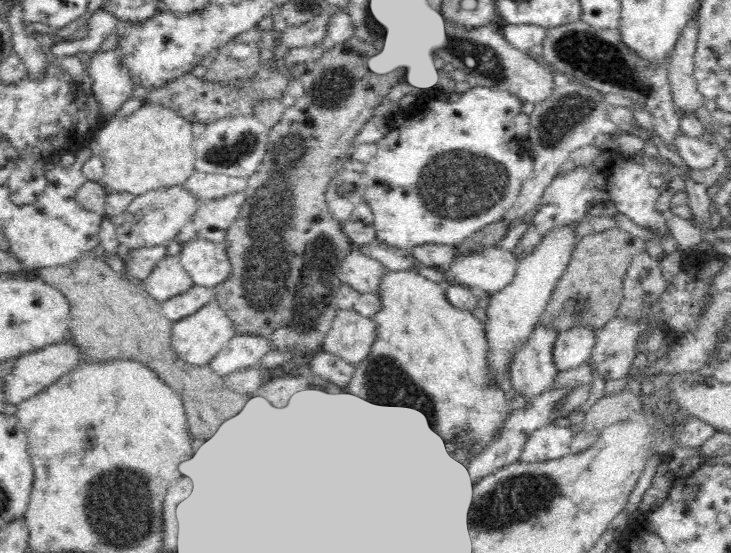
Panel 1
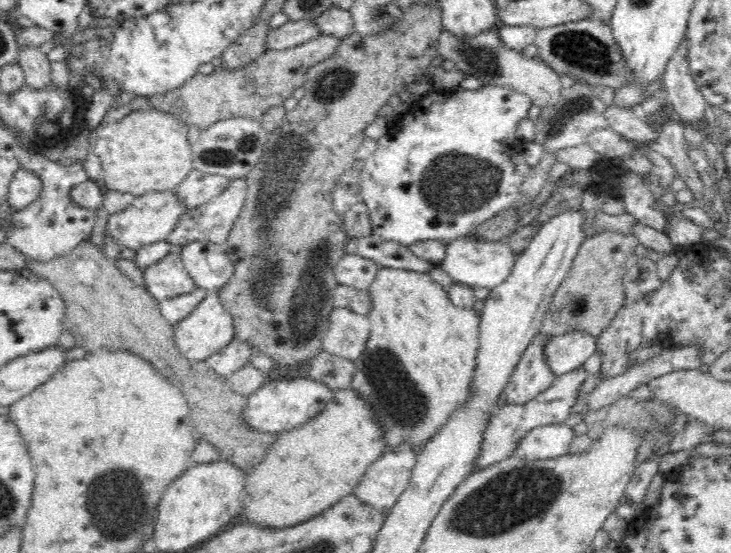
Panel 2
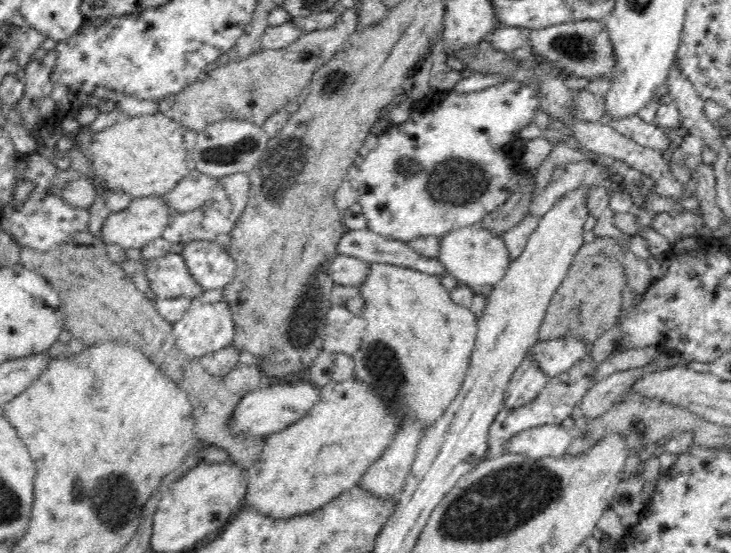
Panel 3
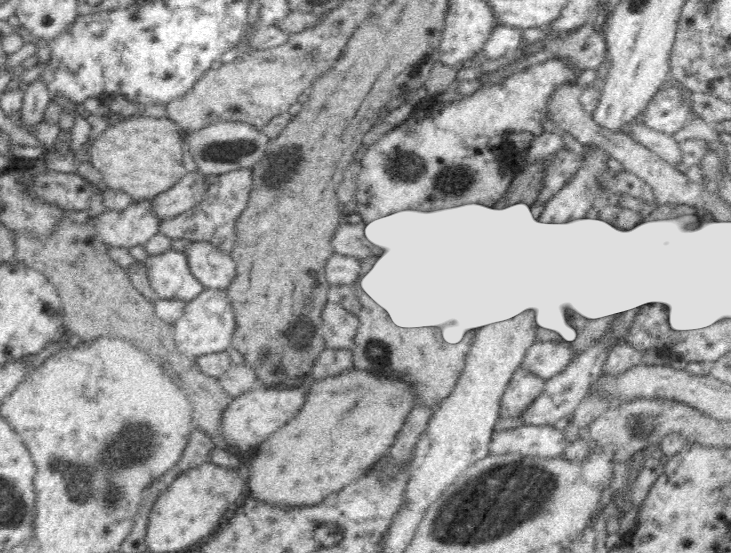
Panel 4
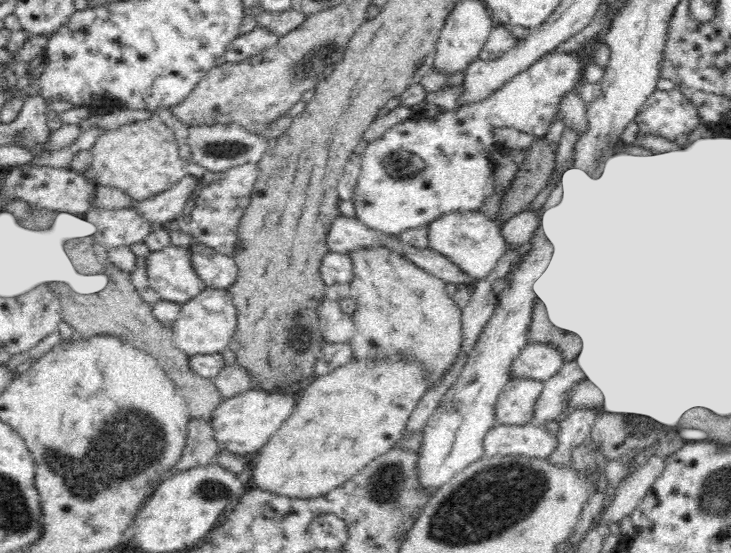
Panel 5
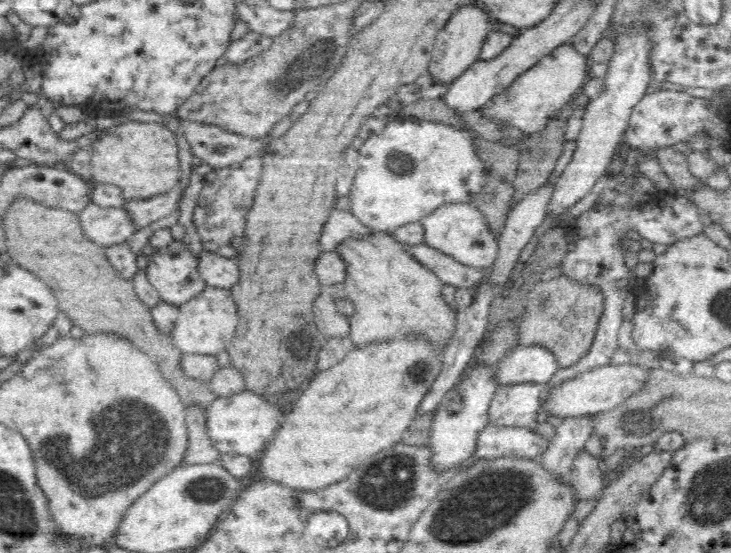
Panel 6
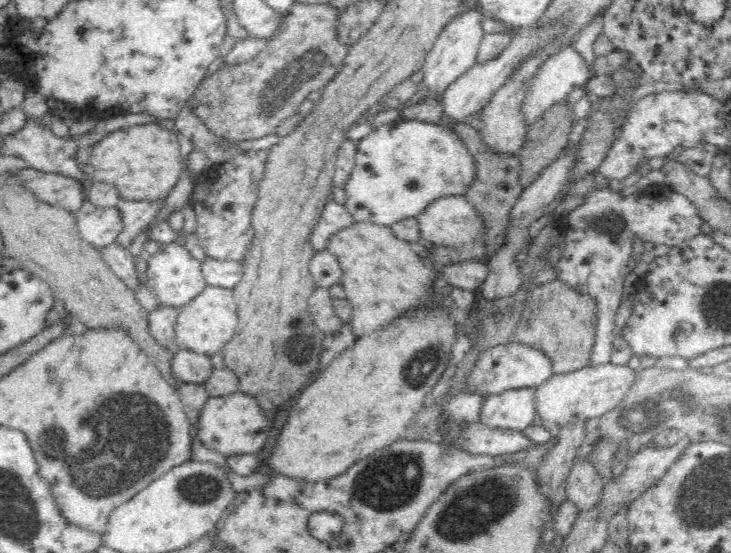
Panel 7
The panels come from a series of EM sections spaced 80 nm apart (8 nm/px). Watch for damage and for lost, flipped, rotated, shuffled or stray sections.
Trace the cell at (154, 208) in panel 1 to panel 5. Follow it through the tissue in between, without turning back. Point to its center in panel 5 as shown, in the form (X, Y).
(117, 227)

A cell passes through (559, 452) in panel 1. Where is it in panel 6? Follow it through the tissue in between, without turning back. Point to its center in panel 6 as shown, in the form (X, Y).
(495, 442)

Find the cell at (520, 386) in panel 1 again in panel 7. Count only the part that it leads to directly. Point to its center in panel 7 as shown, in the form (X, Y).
(514, 409)

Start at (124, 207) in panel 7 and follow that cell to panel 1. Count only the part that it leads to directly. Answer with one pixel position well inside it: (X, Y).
(208, 187)

